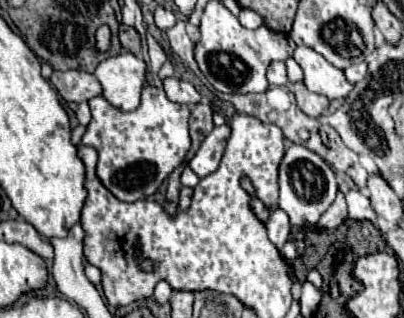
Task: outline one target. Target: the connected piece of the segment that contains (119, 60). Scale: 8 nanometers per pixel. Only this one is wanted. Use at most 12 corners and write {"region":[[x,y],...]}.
{"region":[[130,51],[104,59],[94,75],[116,109],[140,105],[146,63]]}

